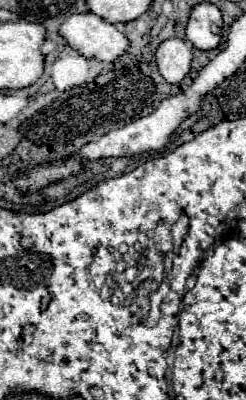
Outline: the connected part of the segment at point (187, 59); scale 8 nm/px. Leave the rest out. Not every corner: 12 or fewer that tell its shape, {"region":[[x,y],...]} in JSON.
{"region":[[170,38],[156,50],[162,78],[182,82],[190,72],[192,46]]}

